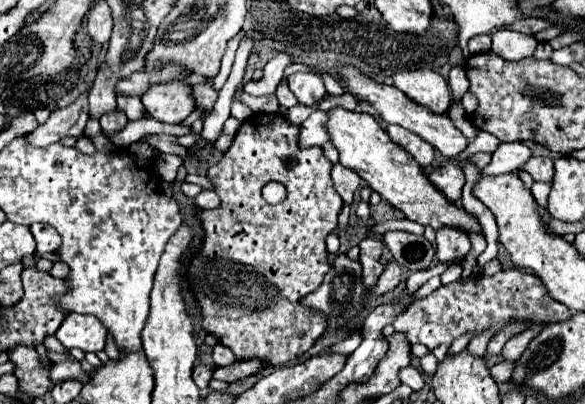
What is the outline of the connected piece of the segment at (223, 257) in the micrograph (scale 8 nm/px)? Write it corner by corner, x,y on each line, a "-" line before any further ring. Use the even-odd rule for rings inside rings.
256,113
252,117
248,117
230,149
226,151
226,155
208,169
208,177
210,181
216,185
216,193
220,197
220,207
214,209
214,211
202,211
200,213
200,221
202,221
202,227
204,227
204,245
200,249
198,255
194,255
192,263
190,263
190,269
188,269
188,285
190,289
194,291
198,303
200,303
200,309
202,309
202,329
206,333
212,333
222,345
226,345
228,349
232,349
232,353
240,359
240,361
246,361
246,359
262,359
268,367
276,367
276,365
284,365
292,359
298,359
302,353
306,353
314,341
322,335
322,331
326,329
326,317
318,311
312,311
312,309
304,309
298,301
308,295
310,291
314,291
324,275
330,271
330,263
328,263
328,251
326,251
326,237
328,233
332,233
338,225
338,213
342,209
342,199
336,195
336,189
334,189
334,183
332,183
332,177
330,177
330,171
332,171
332,163
322,155
322,147
308,147
308,149
300,149
298,147
298,131
300,131
300,125
292,125
284,115
280,113
-
284,157
294,157
298,163
294,167
286,167
284,165
-
268,181
276,181
276,183
282,183
286,187
286,199
282,203
276,203
276,205
268,205
264,199
262,199
262,187
268,183

